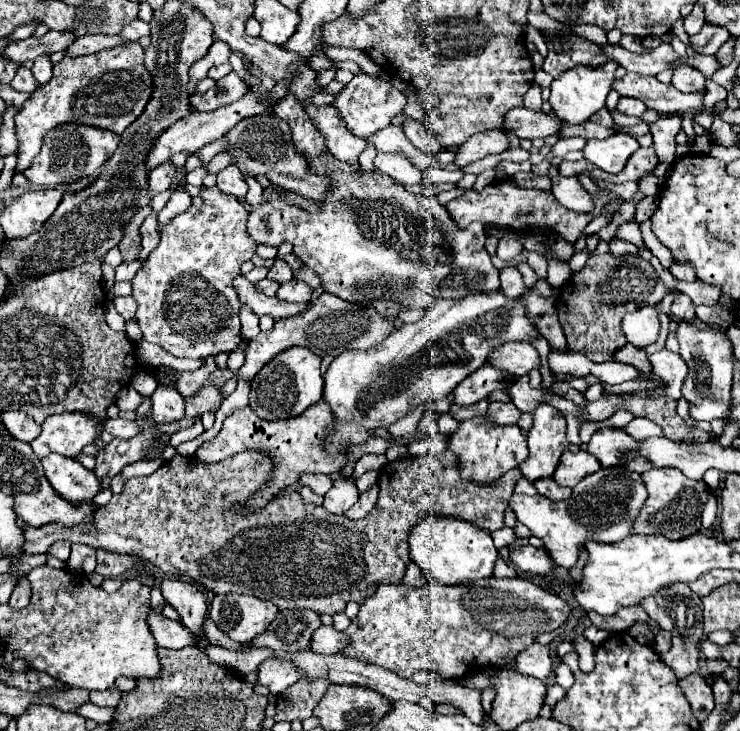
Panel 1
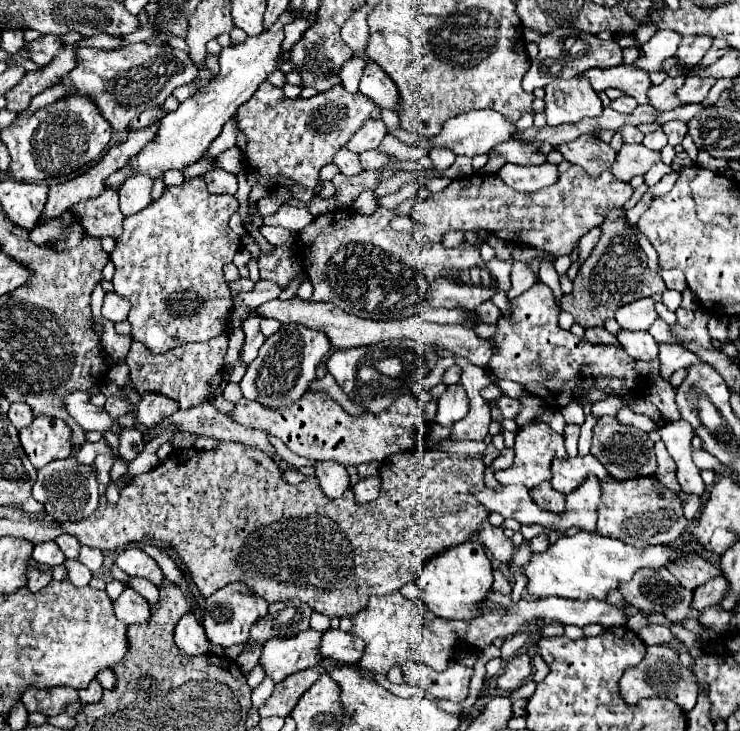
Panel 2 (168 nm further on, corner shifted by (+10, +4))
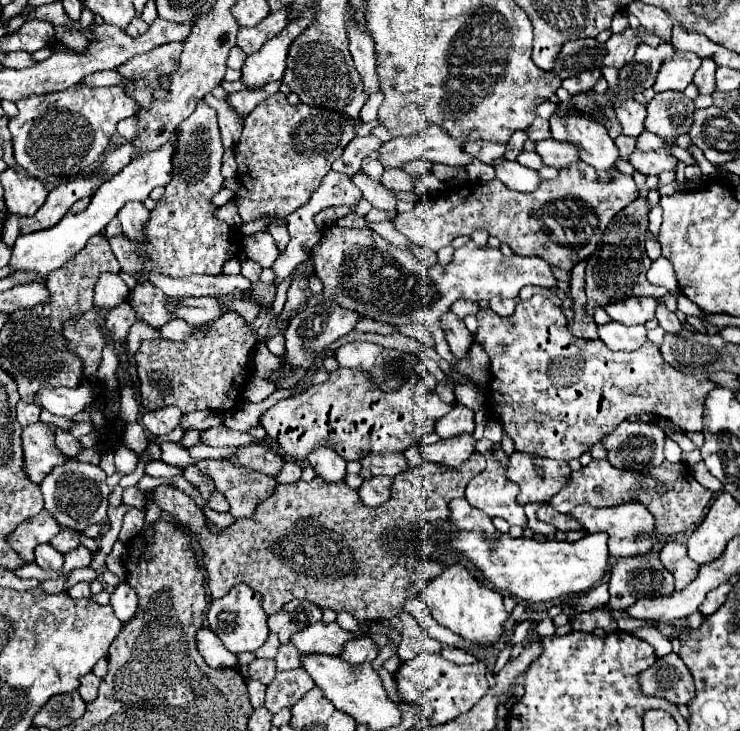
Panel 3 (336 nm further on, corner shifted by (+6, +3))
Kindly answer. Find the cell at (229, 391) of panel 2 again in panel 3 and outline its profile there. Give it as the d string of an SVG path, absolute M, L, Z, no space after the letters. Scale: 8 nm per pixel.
M251 375L247 382L247 396L245 400L249 402L259 403L266 399L270 394L276 390L276 386L264 379Z

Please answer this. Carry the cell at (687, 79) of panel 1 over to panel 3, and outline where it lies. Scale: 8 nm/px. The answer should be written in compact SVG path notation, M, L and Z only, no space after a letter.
M657 93L655 99L647 105L645 129L659 135L665 141L665 147L675 147L675 139L683 133L689 133L694 122L694 111L694 103L683 93Z

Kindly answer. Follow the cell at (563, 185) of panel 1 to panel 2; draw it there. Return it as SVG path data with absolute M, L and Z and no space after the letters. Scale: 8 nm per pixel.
M505 164L499 172L501 180L505 180L507 186L519 190L519 192L535 192L545 186L553 186L559 178L559 170L555 164L541 164L541 166L515 166Z

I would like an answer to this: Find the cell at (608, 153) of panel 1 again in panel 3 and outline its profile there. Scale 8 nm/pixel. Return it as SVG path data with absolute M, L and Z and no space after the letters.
M553 139L537 141L535 143L535 153L541 157L543 165L557 167L557 169L563 169L565 165L569 165L573 161L579 161L577 151L573 149L573 145L561 145L559 141L553 141Z

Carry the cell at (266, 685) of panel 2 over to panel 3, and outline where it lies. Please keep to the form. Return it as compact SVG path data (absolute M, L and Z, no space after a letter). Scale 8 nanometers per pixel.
M285 643L285 645L281 645L279 647L279 651L277 651L277 657L275 657L275 663L277 663L277 669L281 671L281 669L285 669L287 665L297 665L299 667L299 651L295 649L295 645L293 643Z

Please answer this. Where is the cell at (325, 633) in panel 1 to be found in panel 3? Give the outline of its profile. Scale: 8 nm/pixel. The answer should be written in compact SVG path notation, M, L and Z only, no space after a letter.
M357 637L349 645L345 645L341 657L353 665L359 665L359 663L371 663L377 655L379 655L379 645L373 639Z

